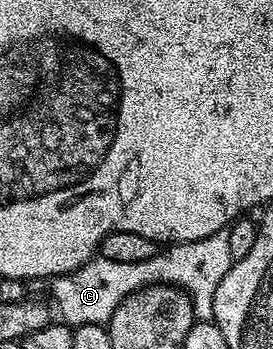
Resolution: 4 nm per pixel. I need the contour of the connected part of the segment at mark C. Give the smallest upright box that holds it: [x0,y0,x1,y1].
[50,229,233,329]

